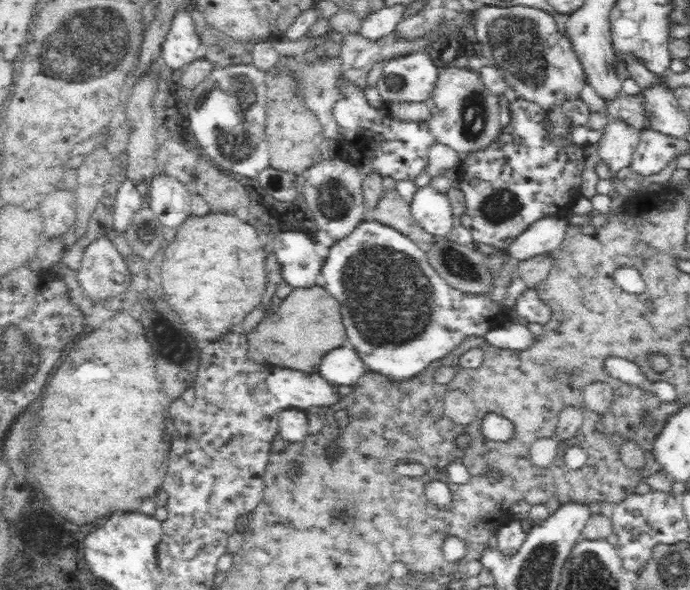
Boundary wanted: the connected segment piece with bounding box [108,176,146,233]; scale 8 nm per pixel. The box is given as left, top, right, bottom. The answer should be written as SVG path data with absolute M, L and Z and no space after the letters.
M128 176L124 177L114 195L116 202L108 213L110 216L108 226L123 233L126 226L132 222L136 210L145 205L146 196L138 192L136 185L134 179Z

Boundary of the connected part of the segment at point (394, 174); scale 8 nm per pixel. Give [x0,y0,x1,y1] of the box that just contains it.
[333,86,436,182]

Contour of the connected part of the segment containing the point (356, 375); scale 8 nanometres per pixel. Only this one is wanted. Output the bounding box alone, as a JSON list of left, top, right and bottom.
[318,344,368,386]

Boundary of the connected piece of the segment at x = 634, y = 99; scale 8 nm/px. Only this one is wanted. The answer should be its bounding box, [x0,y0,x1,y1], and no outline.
[608,90,652,131]

